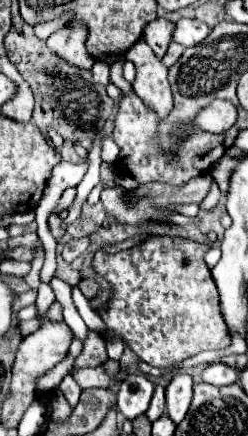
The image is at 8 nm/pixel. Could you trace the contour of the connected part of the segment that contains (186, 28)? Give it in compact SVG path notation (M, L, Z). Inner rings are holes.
M181 19L181 21L177 21L173 41L181 43L183 47L195 47L209 33L211 33L211 29L203 21L199 21L199 19Z

